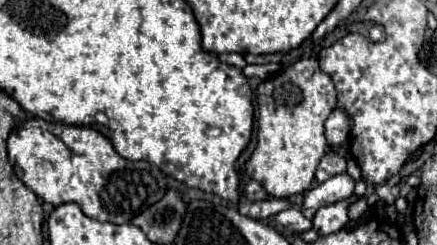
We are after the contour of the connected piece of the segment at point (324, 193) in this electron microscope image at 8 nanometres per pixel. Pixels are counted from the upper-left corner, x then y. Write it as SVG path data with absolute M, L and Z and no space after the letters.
M341 173L341 175L335 175L331 179L327 179L325 183L313 187L311 191L305 193L305 203L303 203L303 209L301 213L307 217L307 219L313 219L315 211L323 205L331 205L331 203L337 203L341 199L347 199L353 195L353 189L355 189L355 179L347 173Z

